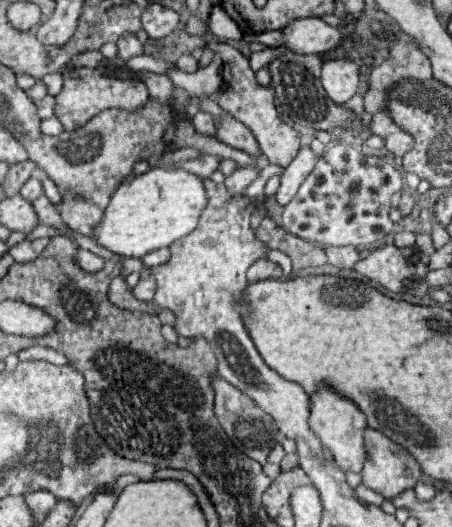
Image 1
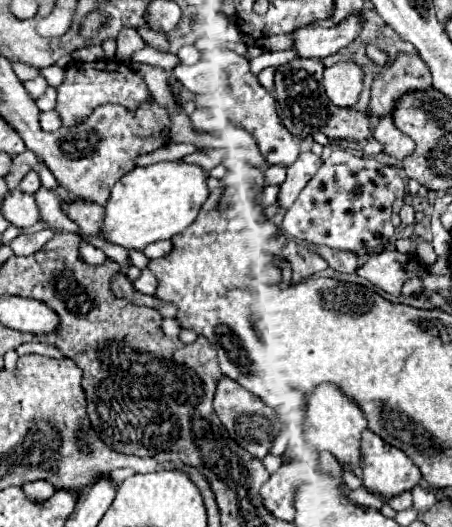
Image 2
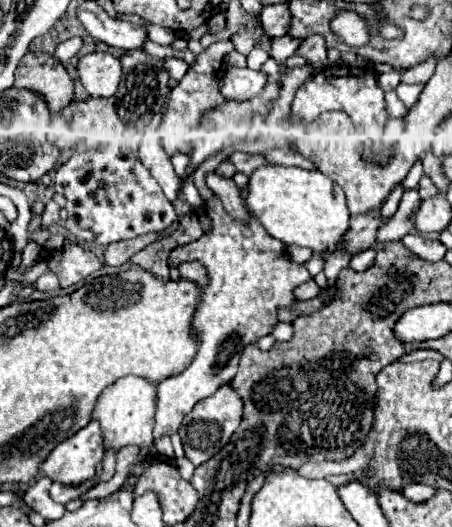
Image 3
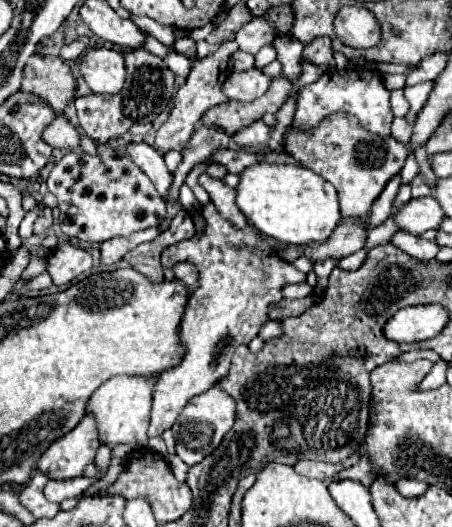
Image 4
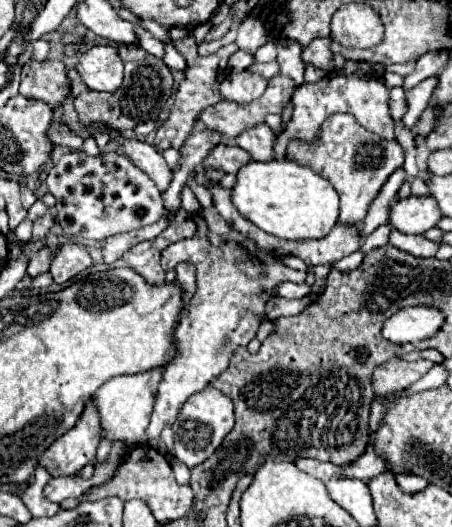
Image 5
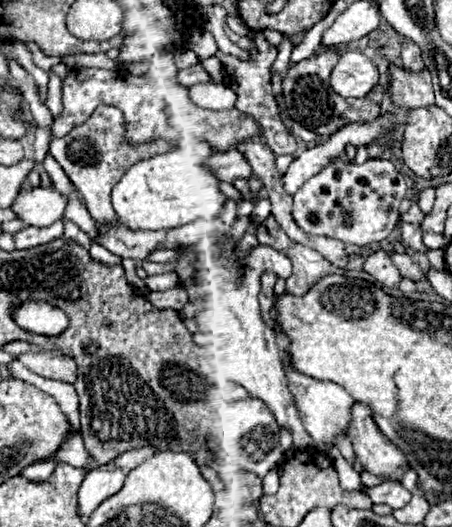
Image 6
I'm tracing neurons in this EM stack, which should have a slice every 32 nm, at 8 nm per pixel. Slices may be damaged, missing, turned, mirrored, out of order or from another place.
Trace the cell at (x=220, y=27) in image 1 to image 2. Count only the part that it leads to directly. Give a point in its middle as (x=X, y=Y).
(x=224, y=31)

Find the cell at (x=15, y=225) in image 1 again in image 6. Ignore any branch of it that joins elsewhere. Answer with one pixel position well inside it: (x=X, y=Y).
(x=42, y=207)

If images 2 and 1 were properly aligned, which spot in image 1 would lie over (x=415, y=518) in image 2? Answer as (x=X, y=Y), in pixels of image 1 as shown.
(x=414, y=512)

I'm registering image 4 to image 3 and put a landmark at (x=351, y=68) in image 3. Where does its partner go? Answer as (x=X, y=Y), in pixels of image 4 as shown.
(x=358, y=68)

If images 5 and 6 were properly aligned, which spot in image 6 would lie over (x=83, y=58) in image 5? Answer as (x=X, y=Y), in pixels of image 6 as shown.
(x=369, y=65)

